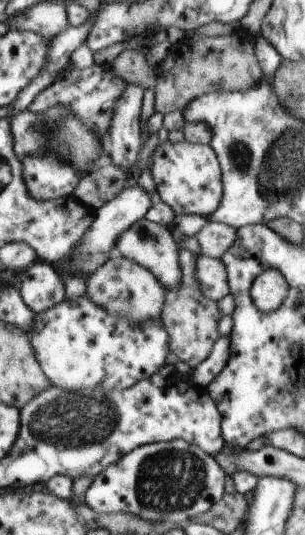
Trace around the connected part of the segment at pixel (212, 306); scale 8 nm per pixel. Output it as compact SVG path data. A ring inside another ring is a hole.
M181 247L179 251L179 261L183 267L183 287L179 289L168 289L168 303L163 309L163 319L167 331L171 333L171 349L181 361L188 363L192 368L198 368L205 363L215 349L215 344L222 336L219 334L219 321L224 316L221 311L220 302L209 299L199 283L197 277L197 261L199 256Z

